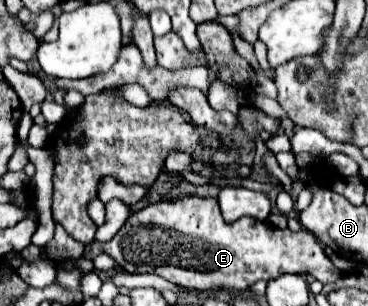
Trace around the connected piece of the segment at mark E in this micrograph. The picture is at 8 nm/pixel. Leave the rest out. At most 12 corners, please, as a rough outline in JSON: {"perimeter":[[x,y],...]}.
{"perimeter":[[218,200],[132,212],[86,260],[188,290],[340,272],[308,232],[228,224]]}

